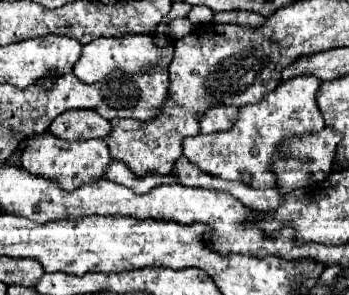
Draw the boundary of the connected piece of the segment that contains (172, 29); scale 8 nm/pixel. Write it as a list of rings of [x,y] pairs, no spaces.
[[[175,18],[169,22],[169,36],[175,40],[187,36],[191,30],[193,30],[193,24],[189,22],[189,18]]]

